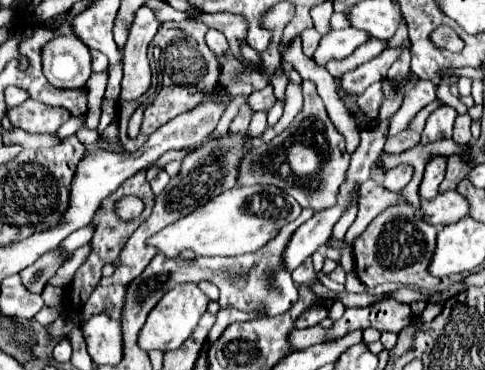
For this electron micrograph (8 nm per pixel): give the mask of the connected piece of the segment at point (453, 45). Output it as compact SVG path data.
M448 24L438 26L436 30L432 30L430 34L430 42L438 48L450 50L450 52L460 52L464 48L464 42L460 40L460 36L454 32L454 28L450 28Z

